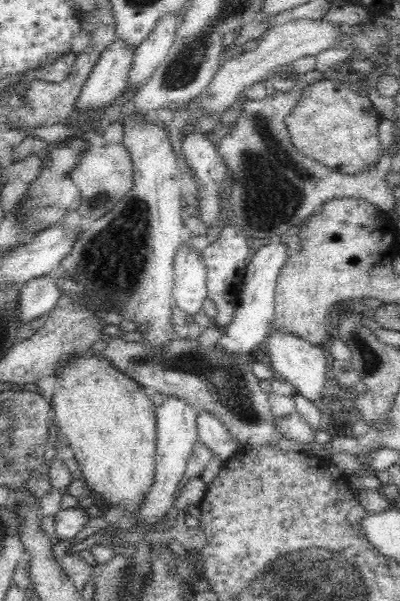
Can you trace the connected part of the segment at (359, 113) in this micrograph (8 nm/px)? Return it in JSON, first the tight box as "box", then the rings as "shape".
{"box":[284,77,379,175],"shape":[[[324,77],[303,87],[299,101],[284,120],[293,145],[303,155],[340,174],[355,175],[378,161],[379,119],[371,97],[351,92],[339,79]]]}

